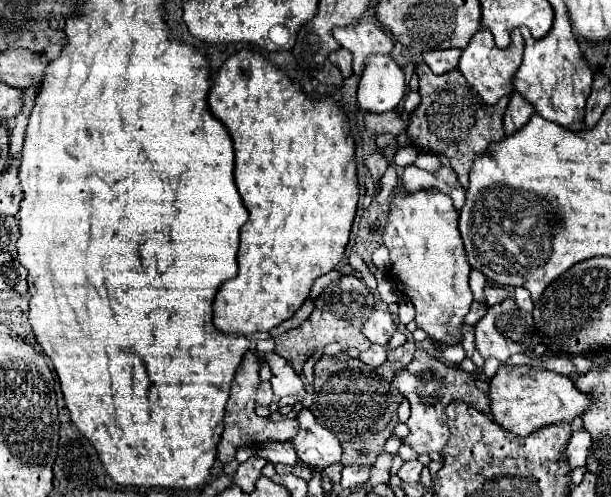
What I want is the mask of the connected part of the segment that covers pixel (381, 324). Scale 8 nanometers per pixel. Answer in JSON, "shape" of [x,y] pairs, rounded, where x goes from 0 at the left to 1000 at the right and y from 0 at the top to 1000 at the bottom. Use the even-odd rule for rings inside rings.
{"shape":[[[615,622],[606,642],[596,650],[592,658],[592,670],[609,686],[609,690],[619,690],[619,694],[635,694],[638,678],[648,670],[648,650],[642,642],[642,634],[635,626],[622,626]]]}

